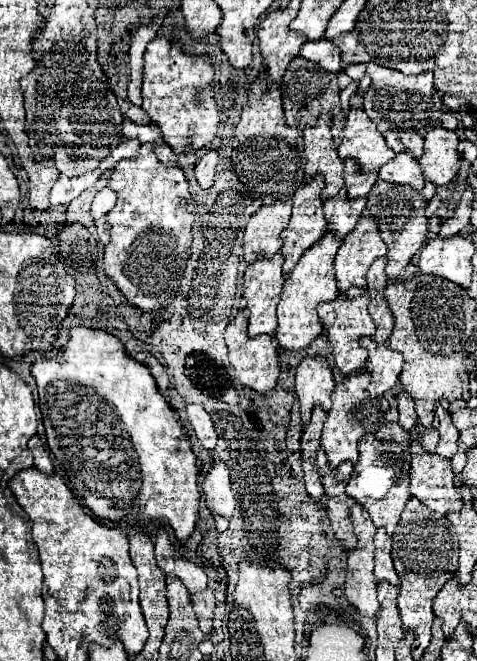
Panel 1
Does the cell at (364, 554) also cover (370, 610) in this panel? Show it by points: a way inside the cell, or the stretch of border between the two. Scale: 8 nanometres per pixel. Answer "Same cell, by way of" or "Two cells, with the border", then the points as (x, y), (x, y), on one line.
Same cell, by way of (363, 582)

